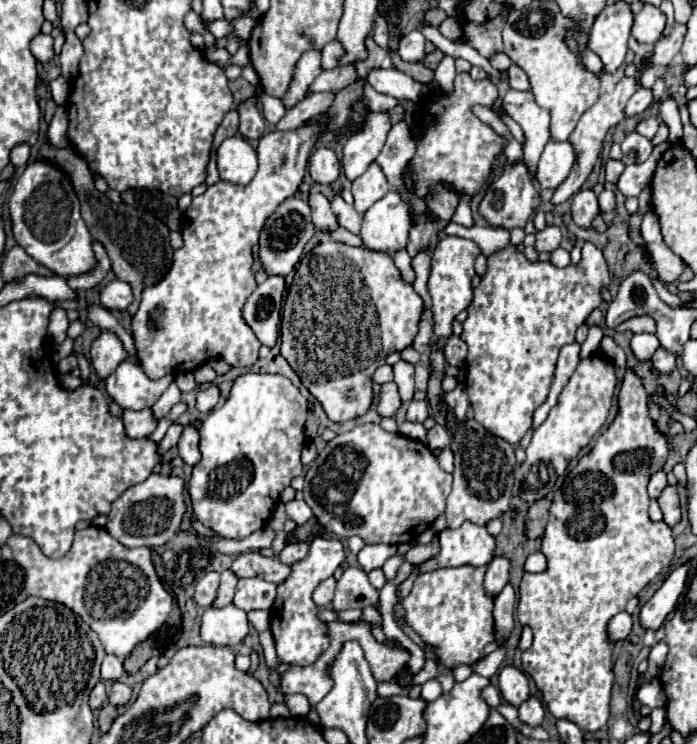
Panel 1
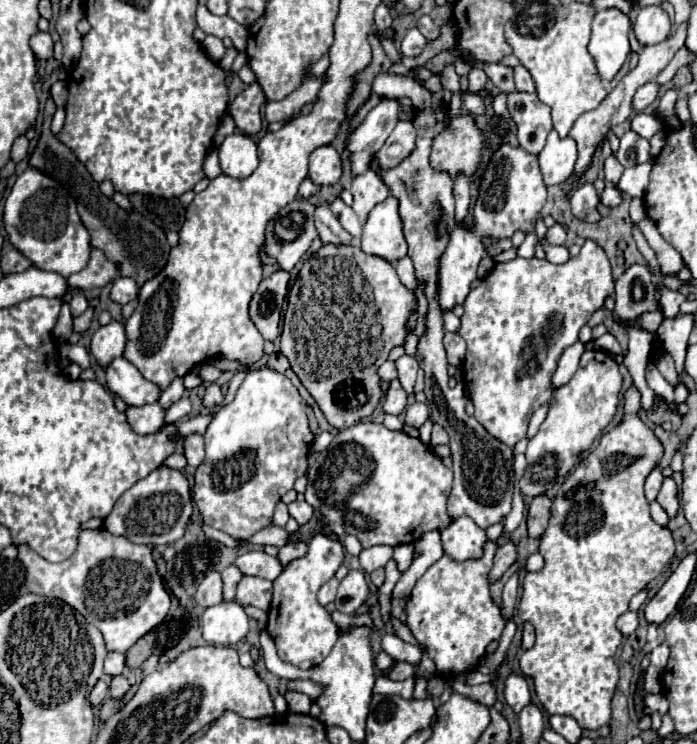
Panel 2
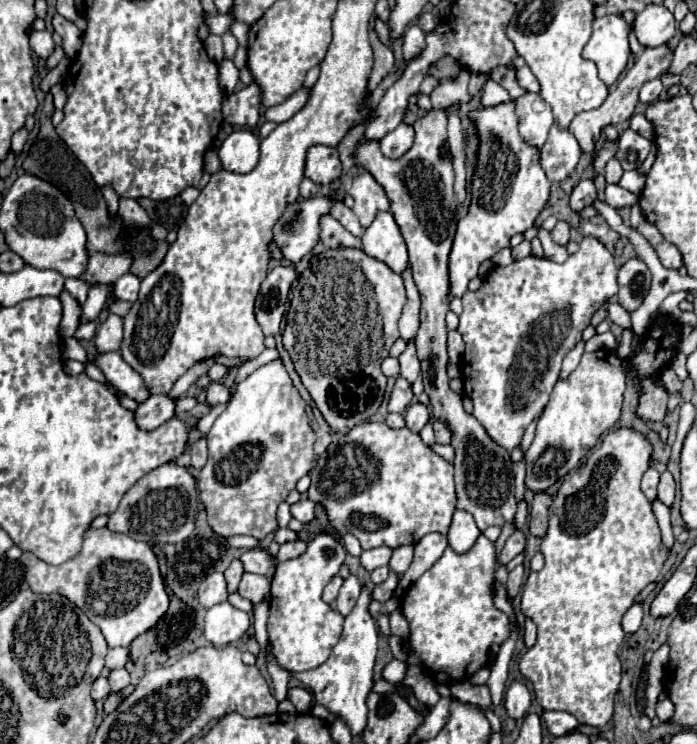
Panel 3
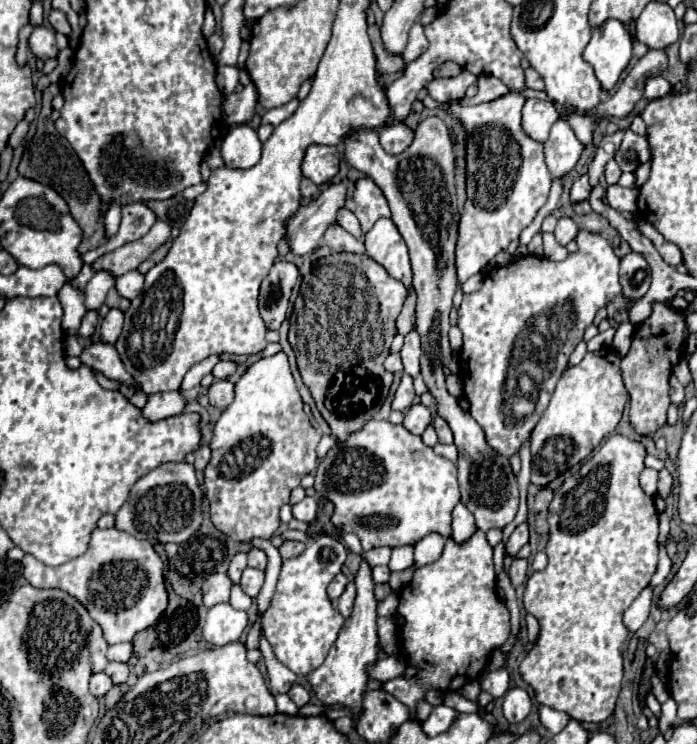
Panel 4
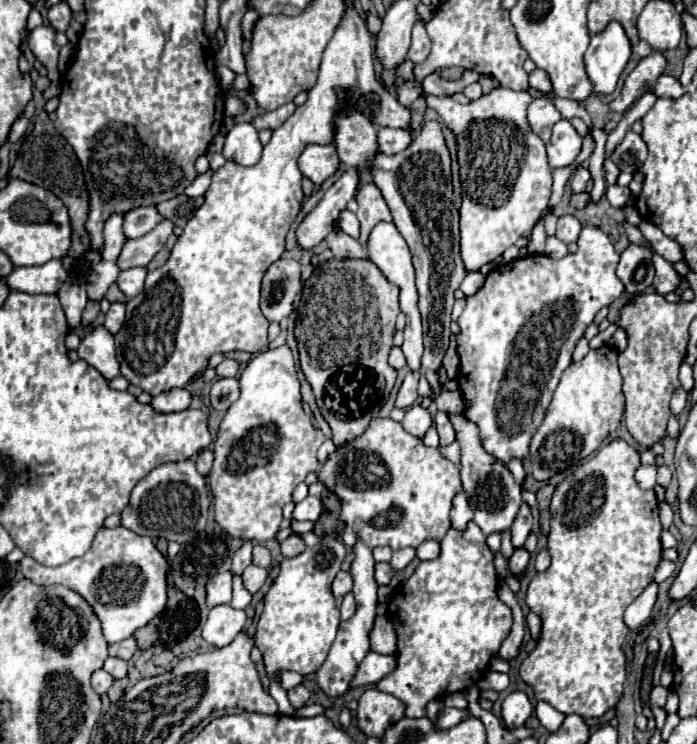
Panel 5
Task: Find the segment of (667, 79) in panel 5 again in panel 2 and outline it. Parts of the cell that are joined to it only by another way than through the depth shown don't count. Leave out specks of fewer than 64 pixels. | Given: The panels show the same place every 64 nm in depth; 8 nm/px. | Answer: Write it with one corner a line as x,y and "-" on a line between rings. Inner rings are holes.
648,82
642,88
636,90
636,96
632,98
632,110
642,112
646,110
654,100
658,98
658,84
656,82

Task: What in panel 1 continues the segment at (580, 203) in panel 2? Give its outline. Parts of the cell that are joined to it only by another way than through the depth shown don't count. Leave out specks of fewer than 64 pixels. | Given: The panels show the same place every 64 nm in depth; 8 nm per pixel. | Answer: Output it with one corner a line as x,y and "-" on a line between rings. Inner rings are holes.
580,190
576,196
572,196
572,220
576,226
592,228
592,220
598,212
598,200
592,190

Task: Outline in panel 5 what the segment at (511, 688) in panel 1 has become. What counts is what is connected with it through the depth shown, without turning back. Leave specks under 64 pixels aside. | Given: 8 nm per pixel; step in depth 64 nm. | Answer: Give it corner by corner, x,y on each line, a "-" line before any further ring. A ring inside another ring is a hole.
520,690
510,692
506,700
502,702
502,718
506,722
506,728
518,728
524,726
528,716
532,714
532,704
528,696

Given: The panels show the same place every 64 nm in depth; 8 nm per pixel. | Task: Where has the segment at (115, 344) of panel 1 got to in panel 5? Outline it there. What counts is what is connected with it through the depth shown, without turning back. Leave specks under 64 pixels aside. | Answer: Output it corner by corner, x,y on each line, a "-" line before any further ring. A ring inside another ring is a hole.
114,302
106,314
106,320
104,320
104,328
108,328
110,334
116,334
124,324
124,304
120,302

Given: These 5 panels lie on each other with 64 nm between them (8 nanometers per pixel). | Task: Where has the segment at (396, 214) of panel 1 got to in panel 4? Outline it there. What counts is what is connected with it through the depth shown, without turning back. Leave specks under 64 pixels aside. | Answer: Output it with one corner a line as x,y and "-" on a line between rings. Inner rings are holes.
380,218
372,226
372,230
366,232
364,244
366,244
366,254
378,264
382,264
390,276
402,280
406,288
412,286
408,248
396,224
390,218

